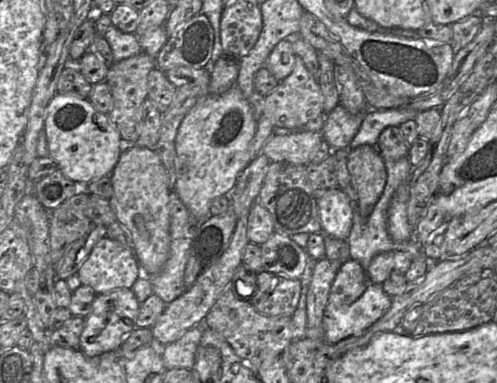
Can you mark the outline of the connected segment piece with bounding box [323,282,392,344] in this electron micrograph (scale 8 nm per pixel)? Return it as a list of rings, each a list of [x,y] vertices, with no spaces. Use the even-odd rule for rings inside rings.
[[[369,282],[364,293],[352,304],[337,307],[328,302],[323,315],[324,340],[338,343],[358,336],[383,317],[392,304],[382,284]]]

